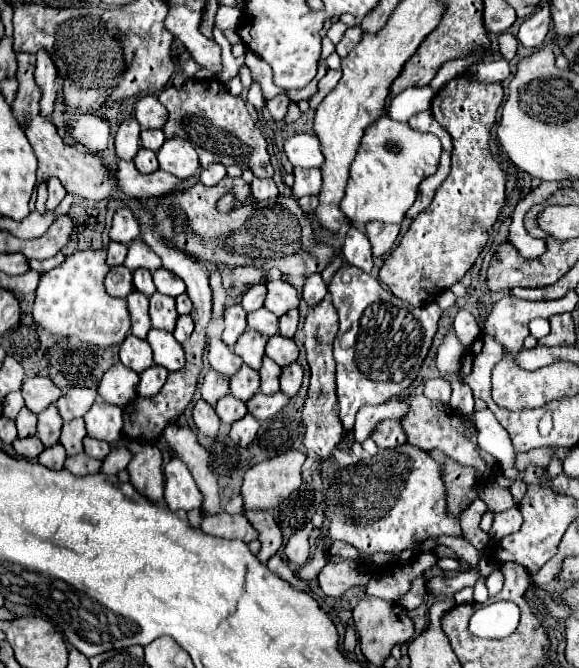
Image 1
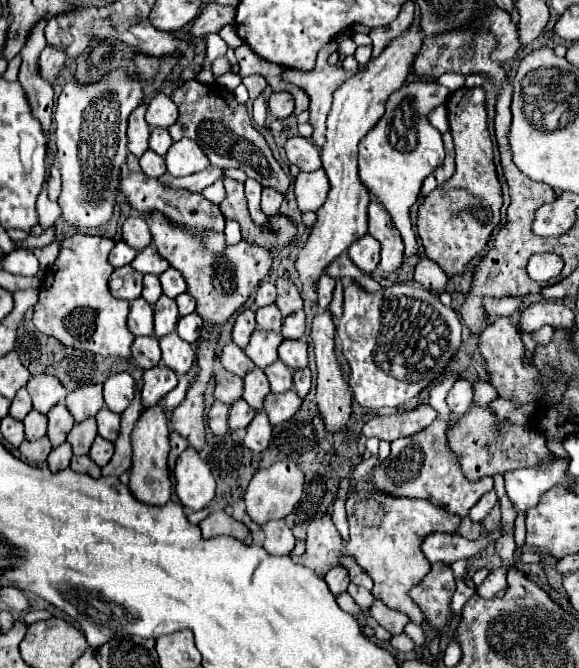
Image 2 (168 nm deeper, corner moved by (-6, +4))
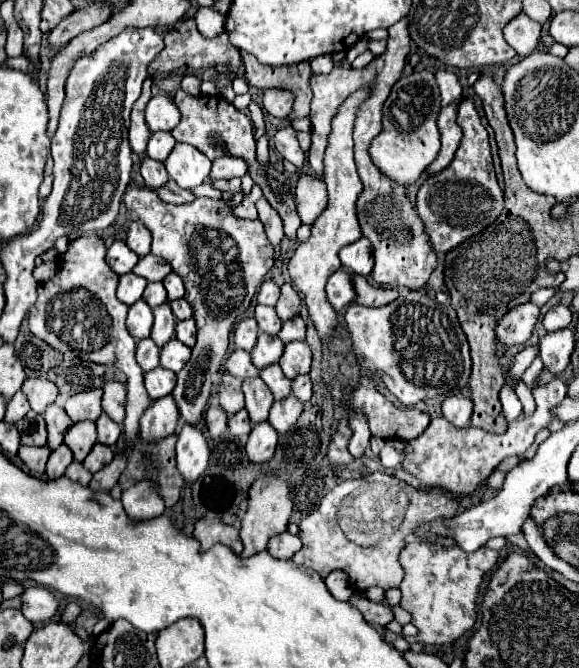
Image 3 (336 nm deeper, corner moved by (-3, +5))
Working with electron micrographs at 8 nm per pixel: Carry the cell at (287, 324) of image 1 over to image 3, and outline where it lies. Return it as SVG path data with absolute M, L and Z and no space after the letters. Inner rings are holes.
M296 316L296 318L288 320L288 322L284 322L284 326L282 326L282 330L280 330L278 336L286 344L288 342L296 342L296 340L304 340L304 336L306 336L306 324L304 324L304 320L300 316Z

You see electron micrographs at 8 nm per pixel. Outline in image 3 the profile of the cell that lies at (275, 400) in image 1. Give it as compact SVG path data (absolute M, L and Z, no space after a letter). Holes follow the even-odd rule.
M290 394L286 400L272 404L268 422L276 428L278 434L286 434L296 424L300 414L302 414L302 402L298 402L294 394Z

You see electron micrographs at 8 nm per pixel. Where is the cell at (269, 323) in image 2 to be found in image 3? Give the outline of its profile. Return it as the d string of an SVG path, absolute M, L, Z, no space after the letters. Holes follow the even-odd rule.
M256 306L256 322L258 322L258 328L270 336L278 334L280 328L282 328L282 320L278 318L276 310L272 306Z

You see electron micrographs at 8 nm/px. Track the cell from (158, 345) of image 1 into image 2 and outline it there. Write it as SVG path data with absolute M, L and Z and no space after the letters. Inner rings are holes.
M173 331L173 333L165 335L165 337L161 337L159 339L159 345L161 345L161 353L163 353L161 359L163 359L163 363L169 369L173 369L179 375L183 375L183 373L189 371L189 367L195 361L195 351L193 351L193 347L187 341L183 341Z

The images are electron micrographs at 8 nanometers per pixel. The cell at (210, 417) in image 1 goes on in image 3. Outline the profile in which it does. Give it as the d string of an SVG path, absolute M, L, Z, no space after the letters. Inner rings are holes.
M210 406L206 410L206 428L212 438L220 438L222 432L228 428L228 414L220 406Z

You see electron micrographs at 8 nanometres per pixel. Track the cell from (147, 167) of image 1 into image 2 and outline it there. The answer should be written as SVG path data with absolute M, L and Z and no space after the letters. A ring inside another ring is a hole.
M147 149L147 151L143 153L143 157L139 159L139 163L141 163L143 173L149 175L149 177L159 177L159 175L163 175L163 173L167 171L163 157L157 155L157 153L153 153L151 149Z

